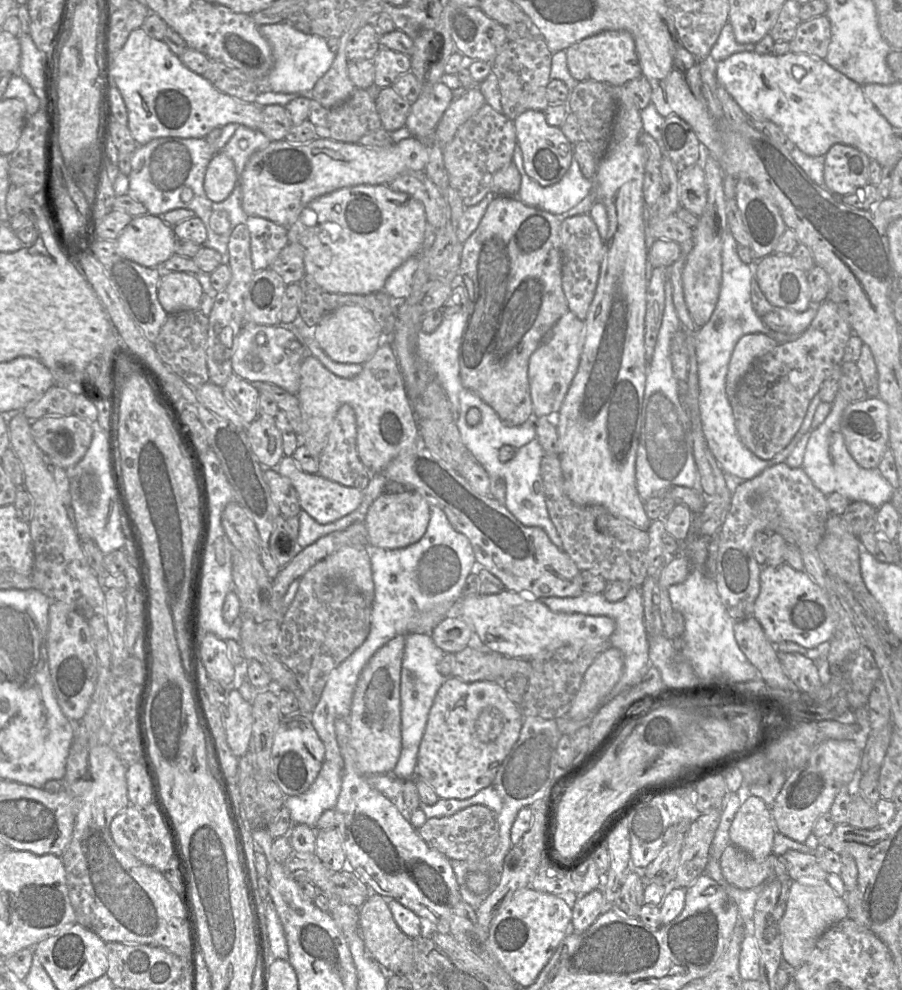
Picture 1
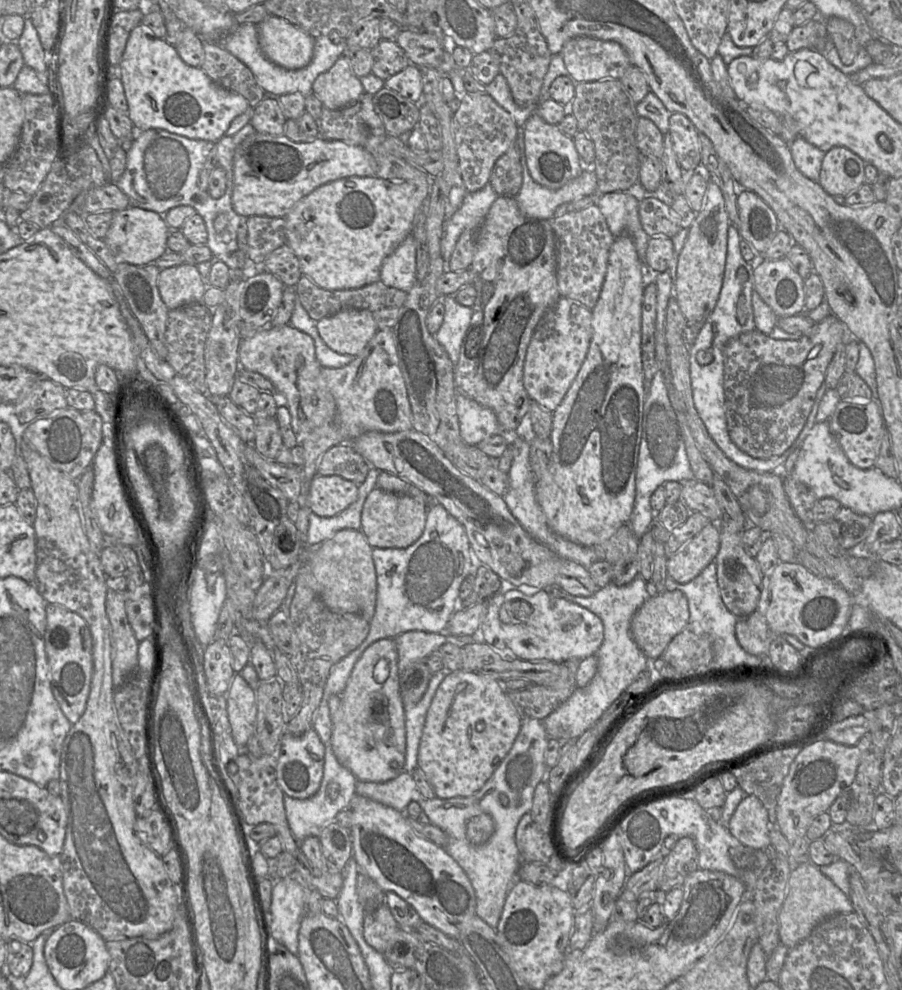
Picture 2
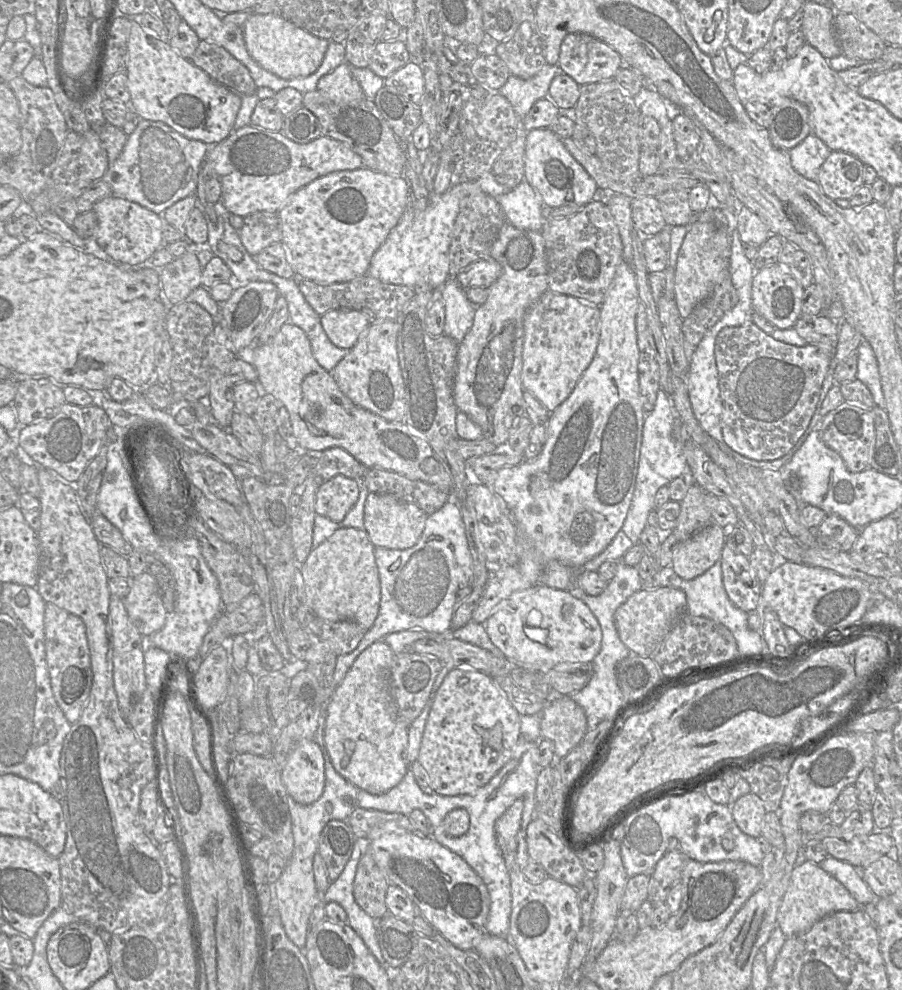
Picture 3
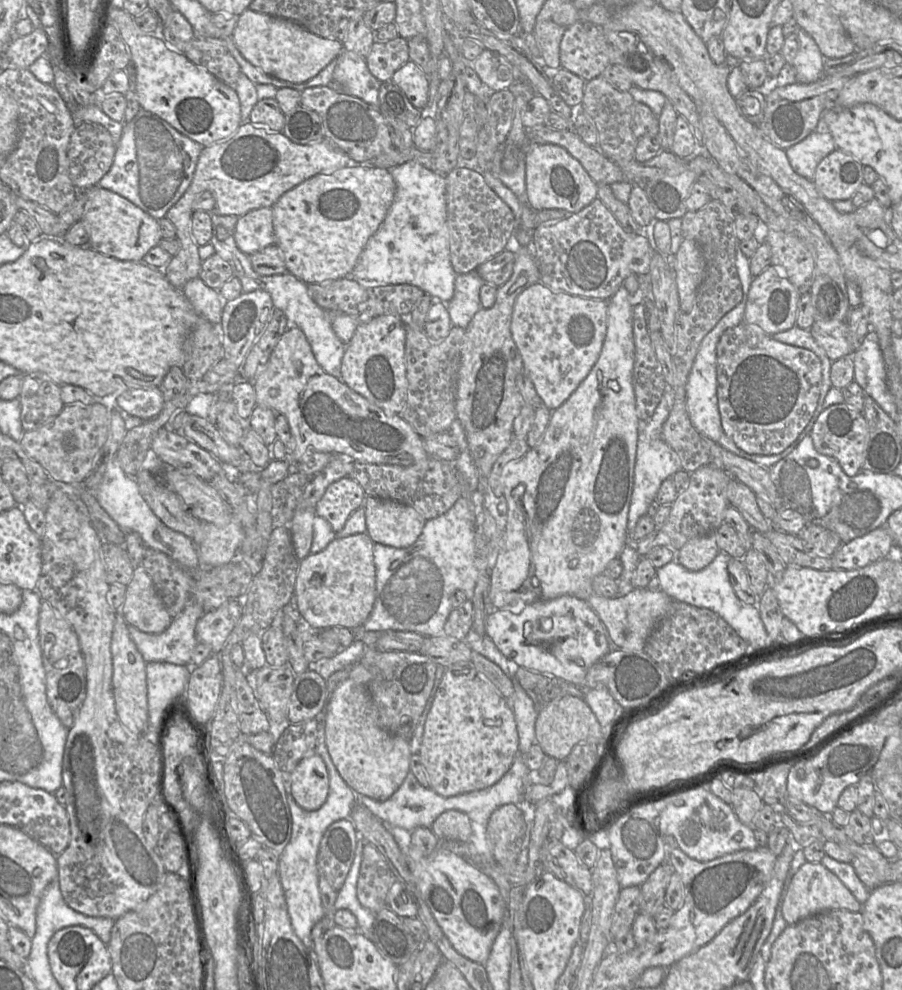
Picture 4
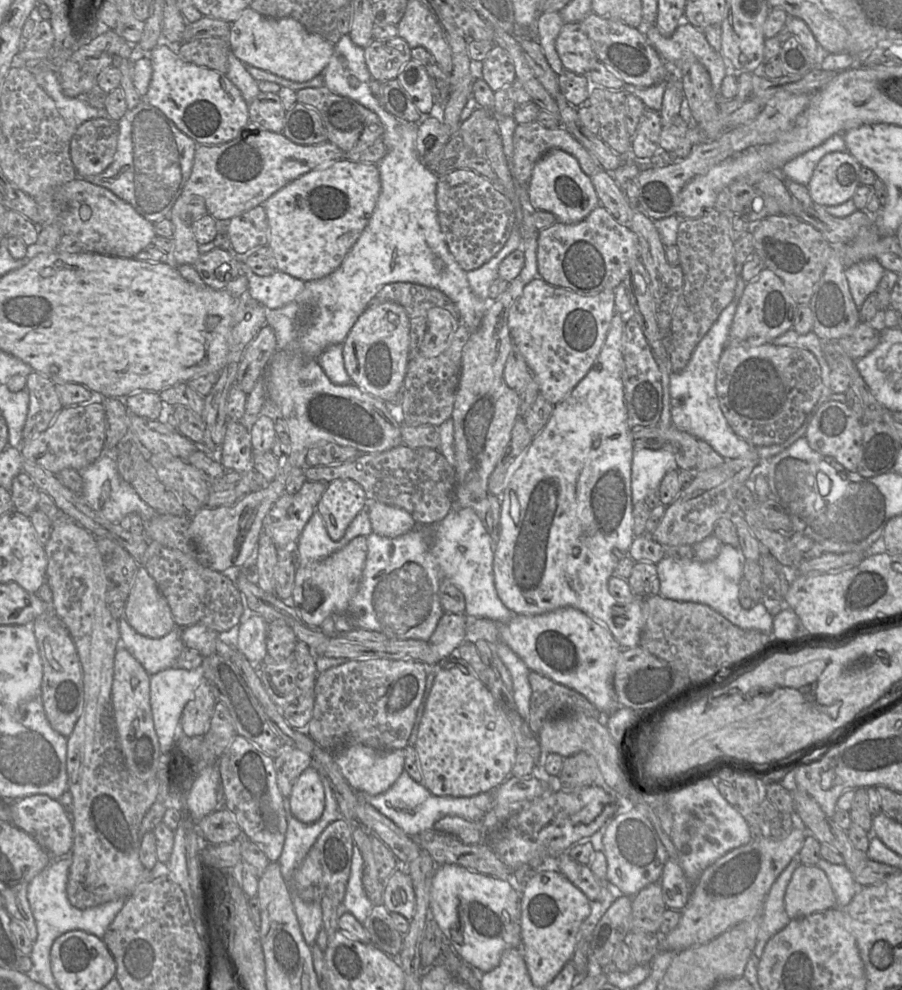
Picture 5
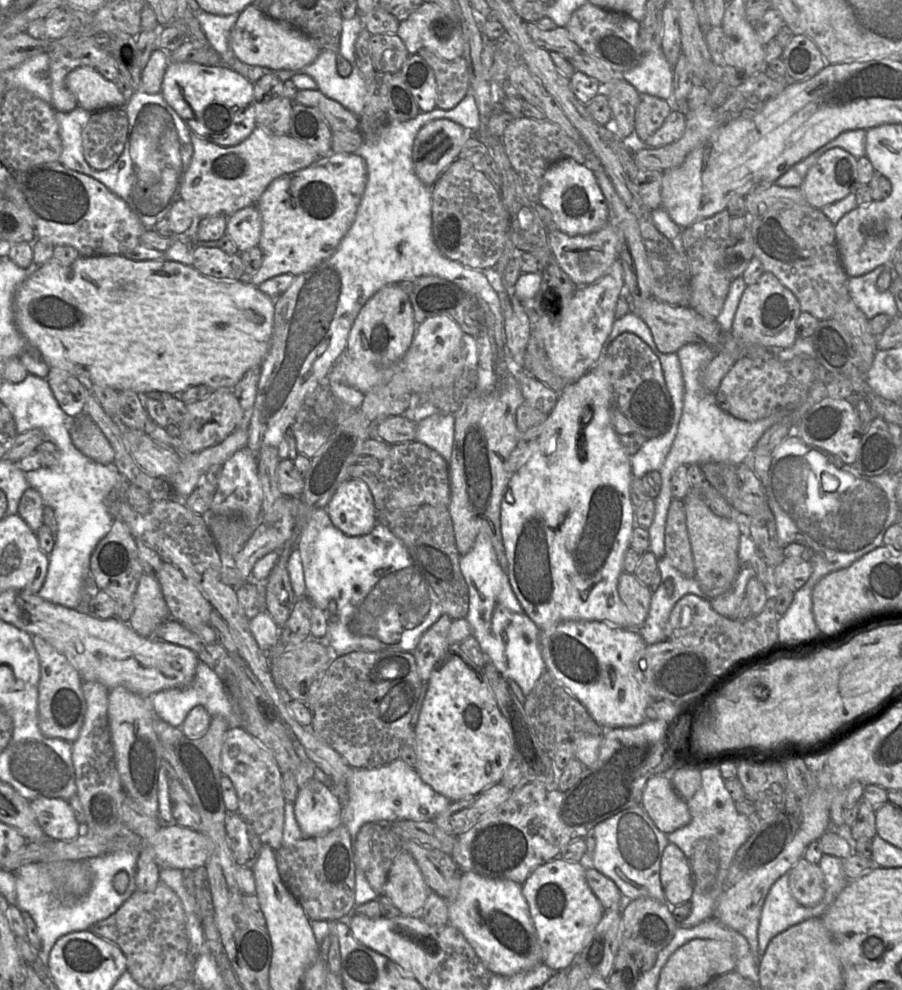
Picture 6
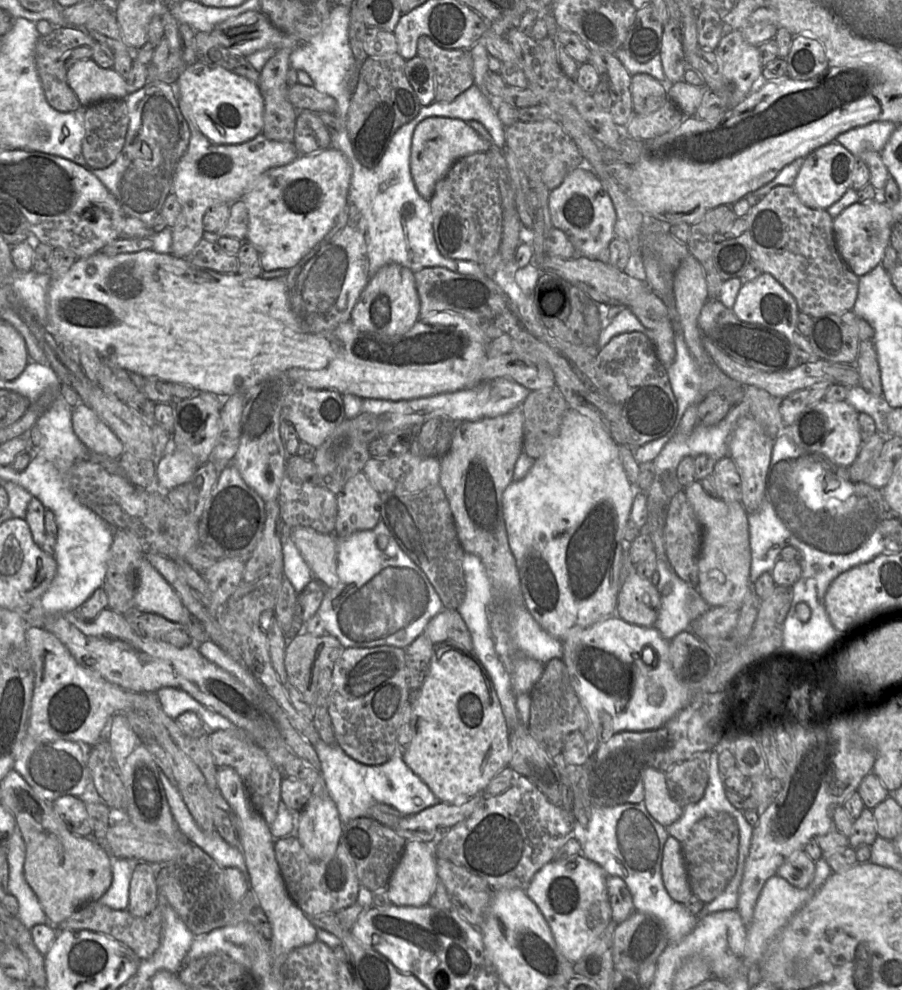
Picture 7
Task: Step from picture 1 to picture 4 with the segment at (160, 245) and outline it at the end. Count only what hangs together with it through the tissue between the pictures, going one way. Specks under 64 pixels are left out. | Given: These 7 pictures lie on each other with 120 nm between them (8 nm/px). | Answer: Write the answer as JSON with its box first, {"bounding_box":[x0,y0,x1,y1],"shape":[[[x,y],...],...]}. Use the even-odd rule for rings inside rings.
{"bounding_box":[79,185,162,262],"shape":[[[98,185],[85,190],[79,190],[79,192],[86,192],[87,196],[82,221],[84,221],[90,229],[89,244],[91,249],[121,261],[142,262],[143,257],[152,248],[159,245],[162,240],[159,221],[126,198],[110,190],[100,188]]]}

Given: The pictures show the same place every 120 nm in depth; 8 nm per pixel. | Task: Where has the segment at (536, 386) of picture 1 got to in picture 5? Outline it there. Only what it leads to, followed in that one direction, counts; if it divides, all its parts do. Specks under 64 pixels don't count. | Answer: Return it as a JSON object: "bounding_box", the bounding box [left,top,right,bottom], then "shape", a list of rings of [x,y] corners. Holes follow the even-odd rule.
{"bounding_box":[508,276,615,405],"shape":[[[539,276],[524,286],[509,309],[508,327],[514,346],[523,355],[539,386],[539,393],[549,403],[556,405],[563,400],[588,373],[604,344],[615,312],[614,290],[583,296],[569,289],[549,285]]]}

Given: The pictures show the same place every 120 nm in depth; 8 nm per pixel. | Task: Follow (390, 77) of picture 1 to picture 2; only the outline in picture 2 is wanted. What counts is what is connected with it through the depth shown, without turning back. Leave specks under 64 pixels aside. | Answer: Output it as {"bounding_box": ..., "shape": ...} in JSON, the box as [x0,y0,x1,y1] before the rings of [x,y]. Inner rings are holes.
{"bounding_box":[372,39,410,81],"shape":[[[382,39],[372,50],[372,73],[386,81],[409,66],[410,60],[395,40]]]}

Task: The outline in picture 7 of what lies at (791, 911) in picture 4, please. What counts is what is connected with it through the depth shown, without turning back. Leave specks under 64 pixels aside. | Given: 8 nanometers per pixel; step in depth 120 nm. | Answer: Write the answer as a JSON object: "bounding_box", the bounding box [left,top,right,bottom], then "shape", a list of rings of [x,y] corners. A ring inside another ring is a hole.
{"bounding_box":[776,849,815,889],"shape":[[[801,849],[793,852],[777,869],[776,875],[798,889],[805,889],[813,880],[815,861]]]}

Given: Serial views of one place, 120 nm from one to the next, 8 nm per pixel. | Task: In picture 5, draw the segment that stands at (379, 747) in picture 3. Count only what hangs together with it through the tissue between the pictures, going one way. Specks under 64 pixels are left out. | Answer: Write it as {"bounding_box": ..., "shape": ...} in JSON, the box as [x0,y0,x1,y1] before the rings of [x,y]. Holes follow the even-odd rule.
{"bounding_box":[334,743,404,794],"shape":[[[351,743],[335,752],[334,757],[341,774],[355,792],[382,794],[404,771],[404,749],[378,751]]]}

